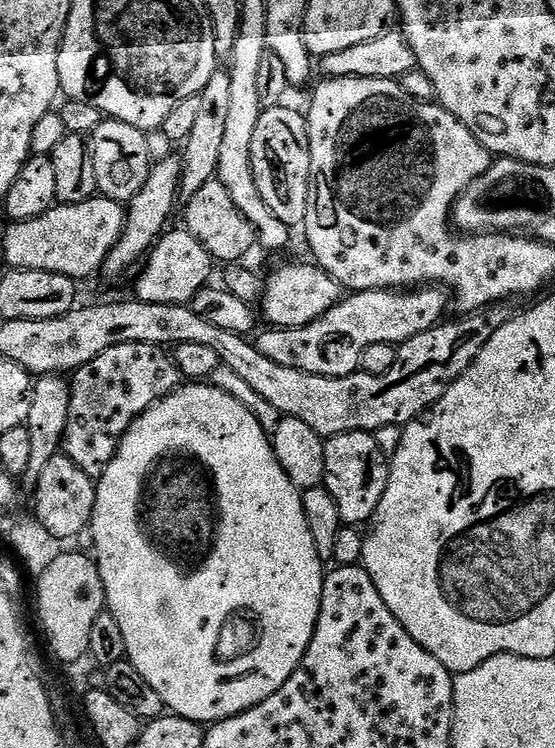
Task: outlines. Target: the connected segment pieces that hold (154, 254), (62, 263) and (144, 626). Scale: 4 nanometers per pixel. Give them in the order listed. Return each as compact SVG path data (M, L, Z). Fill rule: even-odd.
M183 226L173 227L165 231L157 240L152 251L148 253L139 269L140 277L136 280L135 299L155 304L187 304L191 305L198 290L209 287L214 261L211 254Z
M95 195L91 200L77 204L57 204L55 208L46 210L38 218L18 220L9 223L4 232L4 260L12 270L42 270L50 274L62 274L70 279L83 282L87 276L92 276L103 269L110 250L118 242L124 229L126 208L119 200L111 200L102 195Z
M211 382L181 383L169 396L152 403L132 423L130 430L126 430L121 438L114 458L96 480L91 536L92 544L96 547L94 559L104 583L106 608L122 629L122 638L126 641L126 659L134 666L134 670L138 670L138 674L142 674L142 678L146 678L146 682L150 682L150 686L154 686L158 698L162 698L169 713L211 726L218 720L237 716L266 702L270 694L282 690L282 686L302 662L322 606L326 564L320 559L318 546L314 546L314 534L310 534L310 526L302 510L301 489L296 488L294 482L290 482L286 470L282 470L269 433L262 430L252 411L242 406L238 398L226 394L226 390L218 390ZM240 604L248 604L248 608L260 608L260 616L264 616L270 636L264 636L264 648L260 648L260 656L252 656L252 660L236 660L236 664L216 664L216 660L212 660L212 644L216 644L220 620L224 620L224 612L232 612L232 608L240 608Z

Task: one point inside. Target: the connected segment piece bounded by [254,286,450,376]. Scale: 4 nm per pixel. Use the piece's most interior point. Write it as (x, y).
(332, 345)

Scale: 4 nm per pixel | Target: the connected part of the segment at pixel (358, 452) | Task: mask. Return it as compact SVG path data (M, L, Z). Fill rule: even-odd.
M347 432L330 436L324 440L324 483L330 498L334 498L334 506L338 506L340 523L344 526L364 526L371 521L378 510L378 502L382 502L382 494L386 494L388 485L389 457L382 454L375 435L370 432Z

